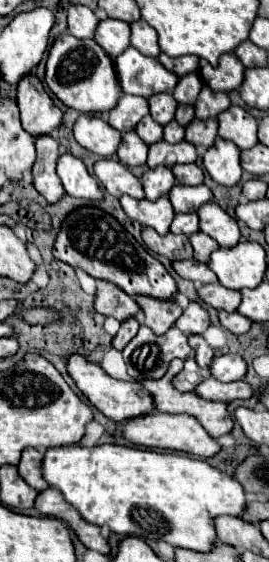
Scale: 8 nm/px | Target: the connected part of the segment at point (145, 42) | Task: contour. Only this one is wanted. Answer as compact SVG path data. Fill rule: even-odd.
M143 19L131 23L129 27L131 27L131 45L149 57L159 57L161 49L157 45L157 31Z

